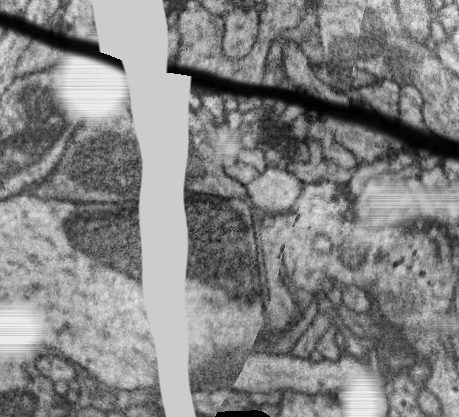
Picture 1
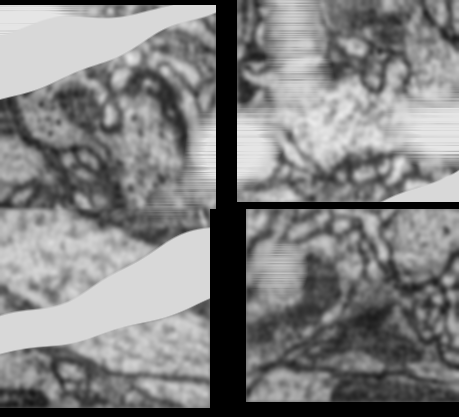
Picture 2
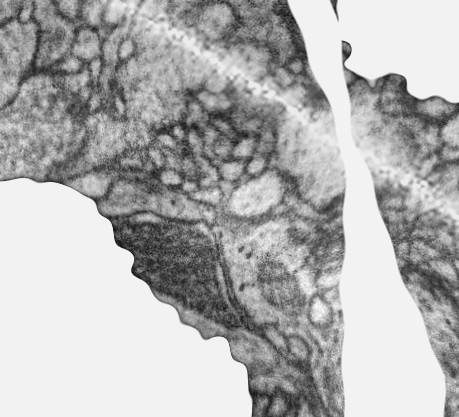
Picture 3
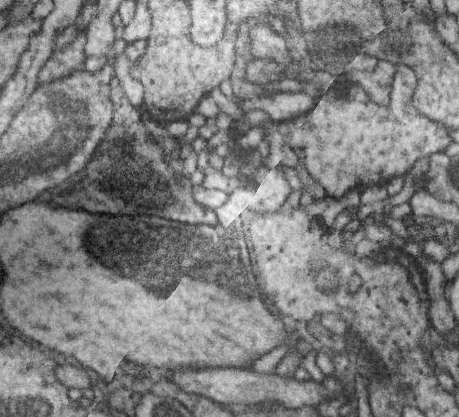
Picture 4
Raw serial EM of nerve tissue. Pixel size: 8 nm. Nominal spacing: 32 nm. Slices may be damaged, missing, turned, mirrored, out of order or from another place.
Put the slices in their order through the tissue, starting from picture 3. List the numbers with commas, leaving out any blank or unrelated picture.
3, 2, 4, 1

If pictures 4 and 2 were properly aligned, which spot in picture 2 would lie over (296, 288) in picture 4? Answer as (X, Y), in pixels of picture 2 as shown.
(52, 120)

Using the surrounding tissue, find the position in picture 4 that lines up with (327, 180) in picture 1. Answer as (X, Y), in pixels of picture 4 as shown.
(299, 213)

